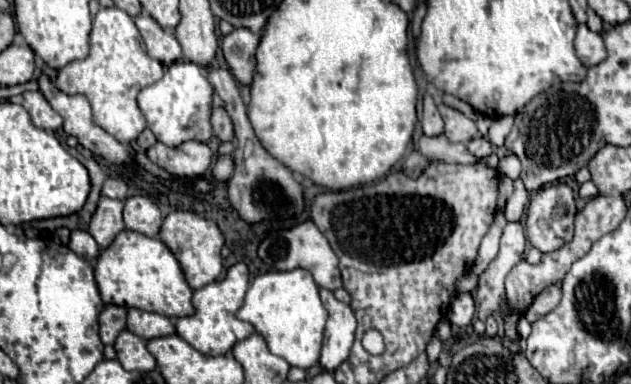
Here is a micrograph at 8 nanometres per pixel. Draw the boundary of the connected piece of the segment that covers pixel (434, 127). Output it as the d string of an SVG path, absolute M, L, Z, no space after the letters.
M430 94L424 96L424 116L422 116L422 128L426 136L438 136L444 132L444 122L442 116L436 110L436 104Z

